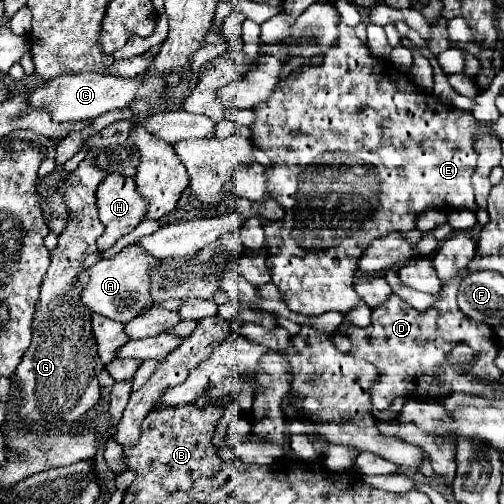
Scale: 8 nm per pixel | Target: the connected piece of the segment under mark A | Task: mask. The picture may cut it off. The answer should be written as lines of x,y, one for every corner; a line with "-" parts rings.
127,246
109,260
101,260
91,268
83,270
75,284
81,288
81,304
91,312
103,314
107,318
125,322
129,316
137,316
149,308
149,268
157,264
155,258
147,256
137,246

